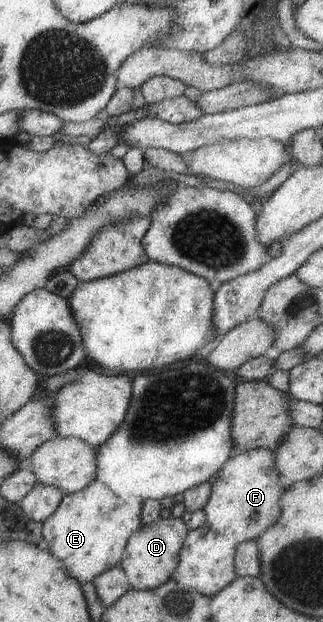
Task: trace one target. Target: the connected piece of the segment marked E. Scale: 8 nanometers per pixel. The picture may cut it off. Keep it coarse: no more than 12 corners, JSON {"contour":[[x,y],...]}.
{"contour":[[93,479],[42,522],[84,585],[121,562],[143,503]]}

